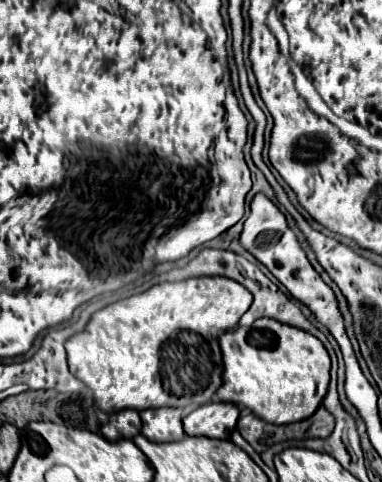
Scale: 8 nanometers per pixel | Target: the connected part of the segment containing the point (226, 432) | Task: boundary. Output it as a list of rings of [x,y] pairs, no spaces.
[[[209,403],[191,411],[183,419],[183,429],[187,435],[209,437],[209,439],[229,439],[237,425],[239,409],[233,403]]]

